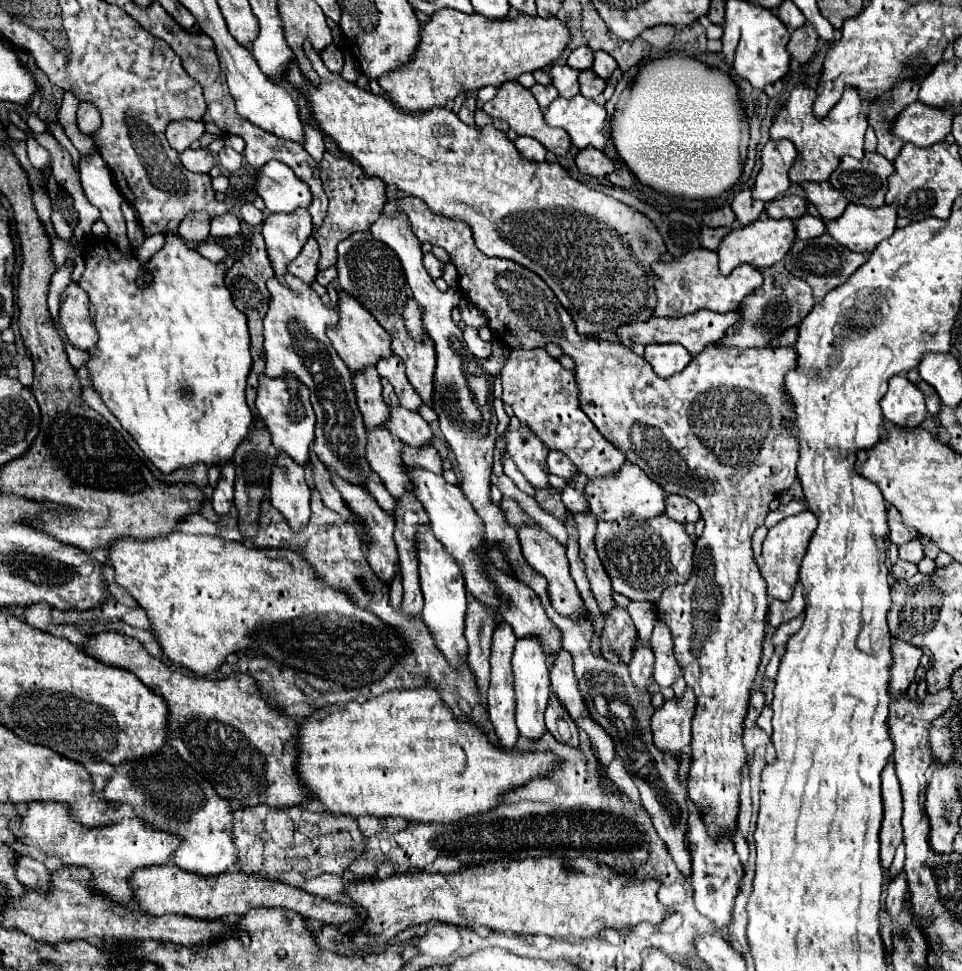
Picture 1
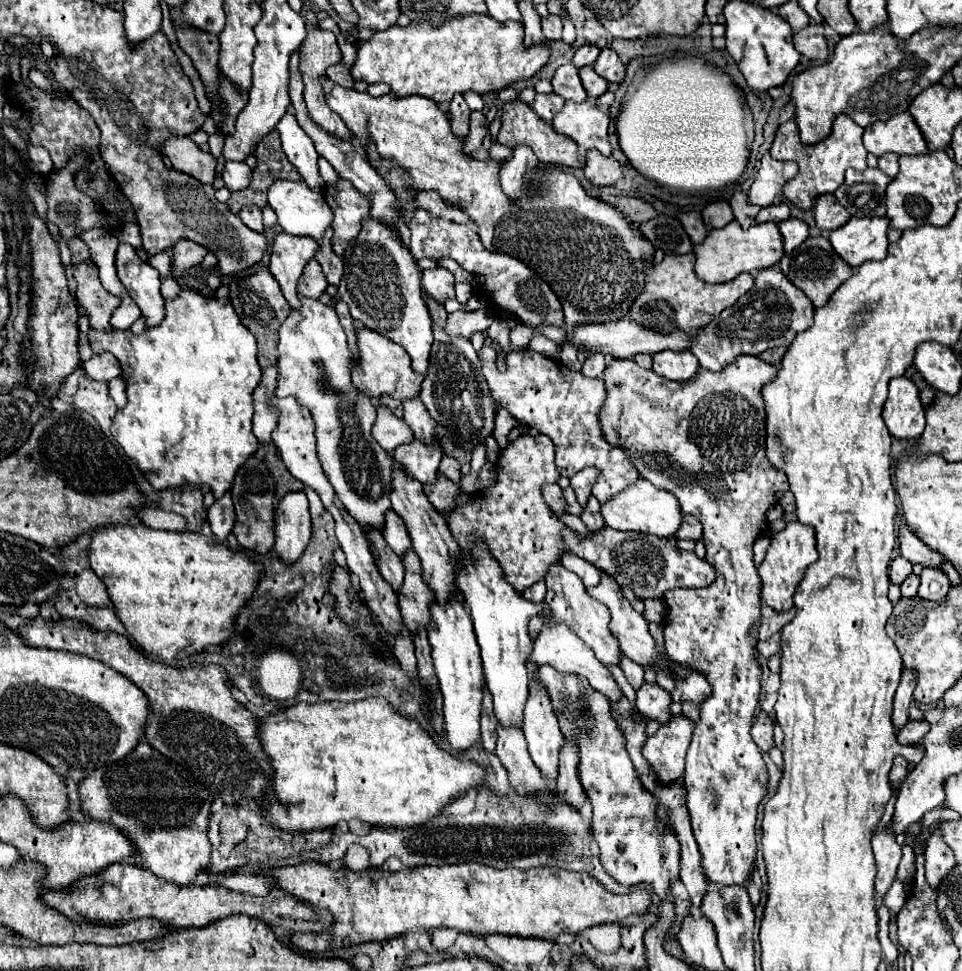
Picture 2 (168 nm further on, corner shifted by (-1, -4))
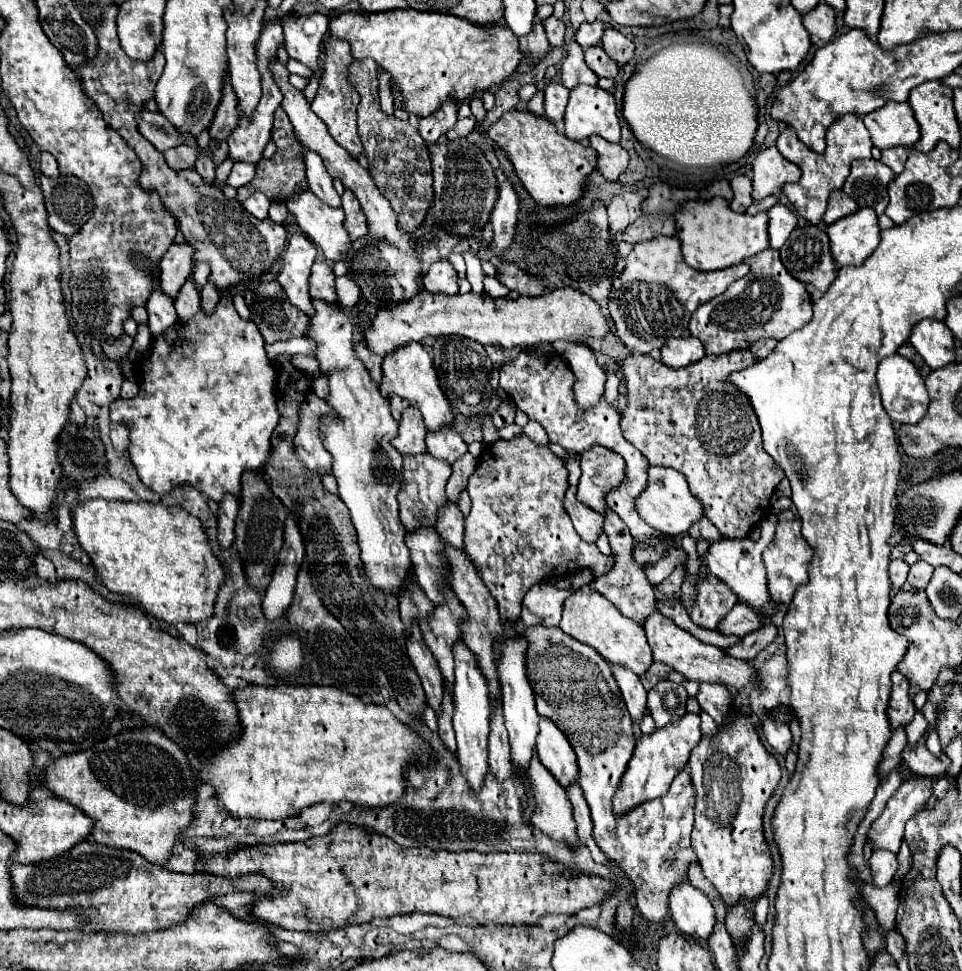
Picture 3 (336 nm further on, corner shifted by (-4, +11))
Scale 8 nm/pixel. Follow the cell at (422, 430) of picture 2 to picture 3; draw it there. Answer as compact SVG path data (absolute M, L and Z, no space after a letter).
M448 427L440 429L440 431L430 431L426 435L426 447L432 457L444 459L450 465L468 451L468 445L462 441L460 433L454 429L448 429Z

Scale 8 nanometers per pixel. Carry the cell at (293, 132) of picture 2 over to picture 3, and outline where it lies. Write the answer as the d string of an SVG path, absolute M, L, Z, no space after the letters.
M304 149L304 159L306 159L306 175L308 175L308 185L310 191L324 201L330 207L340 207L340 195L336 193L334 185L332 185L332 177L326 173L324 163L320 157L316 157L318 153L310 153L310 149Z

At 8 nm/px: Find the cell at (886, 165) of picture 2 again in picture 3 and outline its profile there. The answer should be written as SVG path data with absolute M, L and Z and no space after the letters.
M896 147L896 149L884 149L880 161L882 161L884 165L888 165L888 167L894 171L894 175L900 175L902 169L904 169L906 159L908 159L908 149Z

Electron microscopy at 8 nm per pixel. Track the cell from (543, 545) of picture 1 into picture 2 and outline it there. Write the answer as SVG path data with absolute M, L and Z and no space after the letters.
M557 562L557 564L549 566L549 570L545 574L545 584L547 584L545 602L551 606L553 616L557 616L557 620L565 622L569 626L569 630L575 632L595 652L595 656L601 664L605 664L605 666L617 664L621 658L621 648L619 648L617 640L613 640L613 636L607 628L609 612L599 600L595 600L593 596L587 594L587 588L581 582L581 578Z

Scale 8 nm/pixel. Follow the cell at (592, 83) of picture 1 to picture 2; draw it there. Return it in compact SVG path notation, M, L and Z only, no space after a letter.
M591 66L581 68L579 76L581 76L583 88L585 88L585 92L587 92L589 98L599 98L607 90L607 86L609 86L609 82L605 78L601 78Z

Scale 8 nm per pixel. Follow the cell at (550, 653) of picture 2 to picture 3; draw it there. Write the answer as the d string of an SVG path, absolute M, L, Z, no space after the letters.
M610 665L612 673L614 673L614 679L622 691L622 697L624 697L624 703L630 711L630 717L634 723L640 725L642 717L648 713L646 709L646 689L642 687L640 683L640 677L636 677L632 671L628 669L622 669L620 665Z

